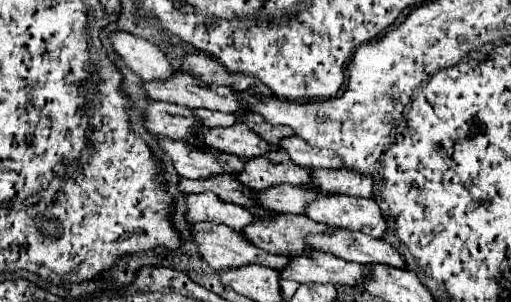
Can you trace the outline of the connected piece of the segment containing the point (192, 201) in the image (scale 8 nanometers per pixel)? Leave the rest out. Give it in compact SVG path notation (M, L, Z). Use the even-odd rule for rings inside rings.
M185 194L187 200L187 220L189 222L213 222L213 224L225 224L233 230L241 230L251 222L253 214L243 208L235 206L231 202L223 202L217 198L217 194Z

